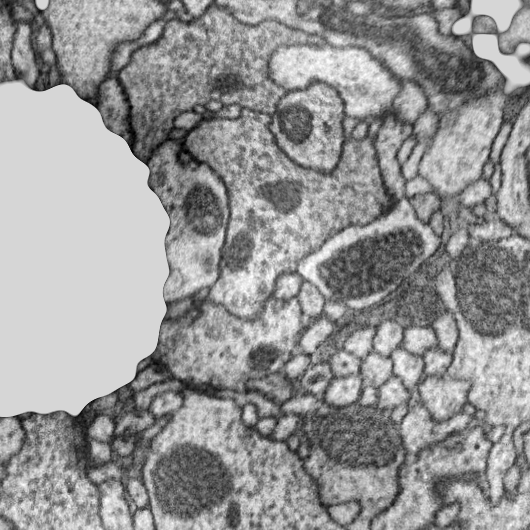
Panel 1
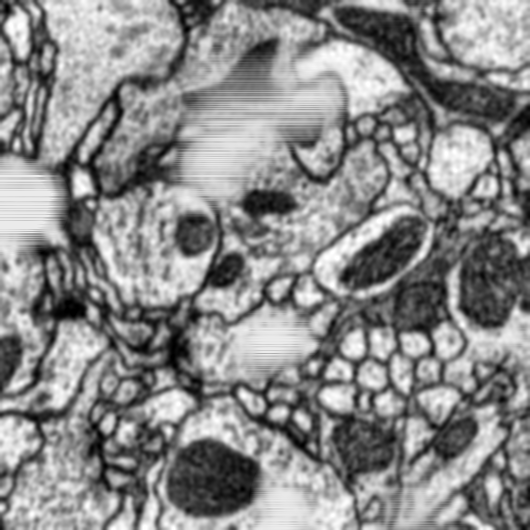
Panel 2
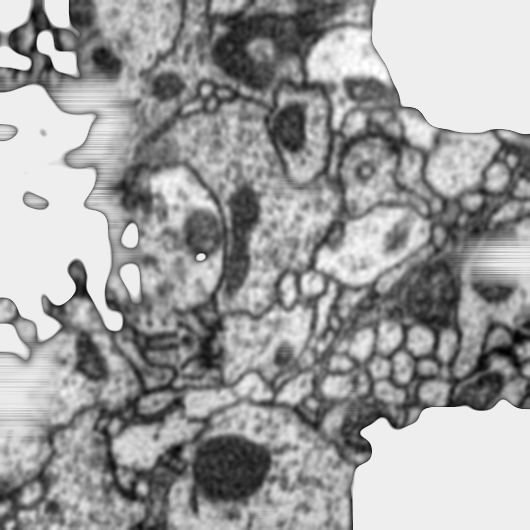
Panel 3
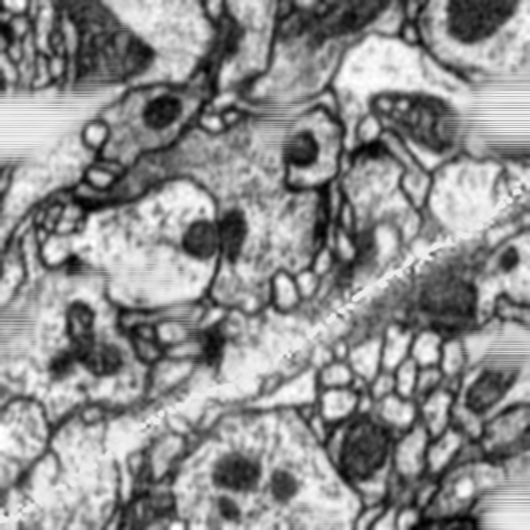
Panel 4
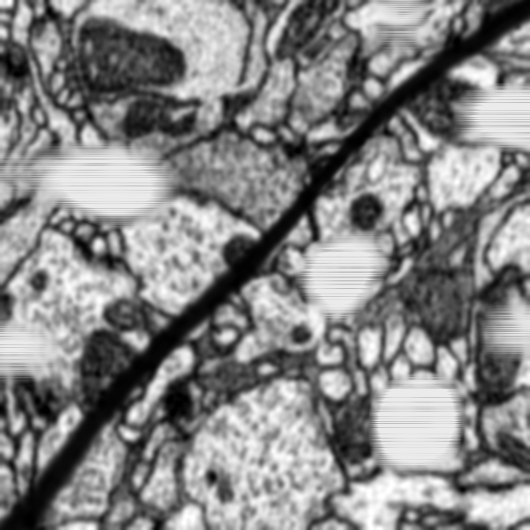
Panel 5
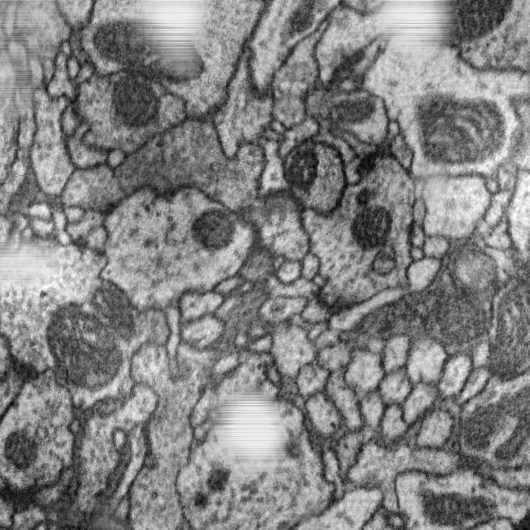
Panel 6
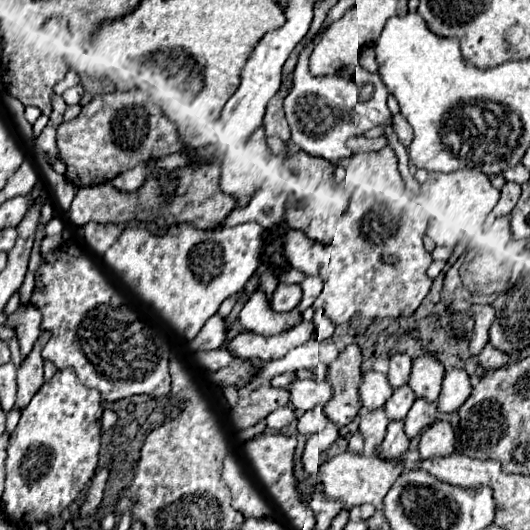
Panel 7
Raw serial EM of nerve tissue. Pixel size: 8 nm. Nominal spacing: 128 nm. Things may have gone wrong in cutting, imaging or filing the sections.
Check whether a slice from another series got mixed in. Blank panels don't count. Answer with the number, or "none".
none

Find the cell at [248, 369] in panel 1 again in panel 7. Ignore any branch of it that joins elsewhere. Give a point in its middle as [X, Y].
[307, 394]

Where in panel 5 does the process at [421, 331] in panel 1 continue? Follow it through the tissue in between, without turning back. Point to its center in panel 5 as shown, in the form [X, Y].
[419, 347]

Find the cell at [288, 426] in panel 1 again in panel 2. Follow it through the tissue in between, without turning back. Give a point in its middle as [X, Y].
[302, 419]

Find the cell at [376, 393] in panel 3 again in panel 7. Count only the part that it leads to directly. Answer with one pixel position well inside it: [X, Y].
[396, 444]

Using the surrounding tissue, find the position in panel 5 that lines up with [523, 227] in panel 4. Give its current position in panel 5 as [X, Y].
[511, 208]

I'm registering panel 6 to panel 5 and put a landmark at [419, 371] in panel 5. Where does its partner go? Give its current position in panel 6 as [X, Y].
[419, 377]

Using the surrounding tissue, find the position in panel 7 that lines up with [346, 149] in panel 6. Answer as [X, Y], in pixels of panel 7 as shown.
[334, 154]

